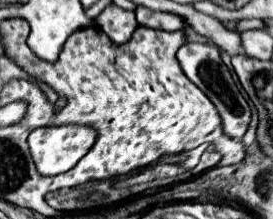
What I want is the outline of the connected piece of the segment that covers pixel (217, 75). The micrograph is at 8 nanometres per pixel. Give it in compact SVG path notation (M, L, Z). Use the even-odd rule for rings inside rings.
M187 42L183 48L179 48L177 60L179 60L181 70L185 72L185 76L193 84L197 84L197 88L201 92L205 92L213 104L219 104L215 108L221 114L225 134L231 136L231 138L243 138L243 134L247 132L249 120L251 120L251 108L249 108L247 100L243 98L243 94L239 92L237 84L233 82L233 76L231 76L229 68L223 64L217 46L215 44L195 44L195 42Z

